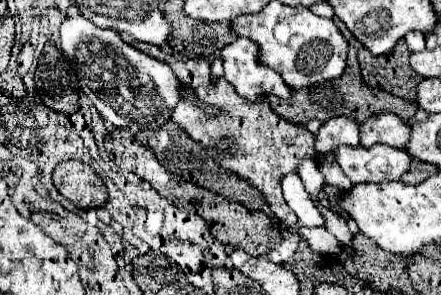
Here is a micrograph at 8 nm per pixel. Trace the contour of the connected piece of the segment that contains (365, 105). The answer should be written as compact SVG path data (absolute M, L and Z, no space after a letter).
M351 47L349 49L349 59L347 59L347 67L343 71L341 77L337 79L329 79L321 85L313 85L313 87L303 87L303 89L291 89L291 97L281 99L277 95L269 95L269 105L271 109L275 109L275 113L279 113L283 119L297 123L297 125L305 125L311 119L319 119L319 121L329 121L331 117L353 117L357 123L367 121L367 117L375 115L375 113L395 113L399 117L403 117L405 121L409 121L415 113L417 113L417 105L409 103L405 99L399 99L387 91L381 89L373 89L367 87L361 79L359 73L359 63L357 63L357 49Z

